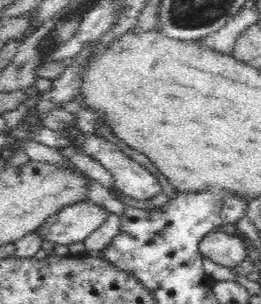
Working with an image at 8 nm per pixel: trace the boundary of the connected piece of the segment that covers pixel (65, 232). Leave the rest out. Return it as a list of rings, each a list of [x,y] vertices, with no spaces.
[[[80,201],[68,205],[50,216],[38,229],[40,238],[52,243],[72,245],[83,242],[90,233],[94,233],[108,217],[109,213],[96,203]]]

